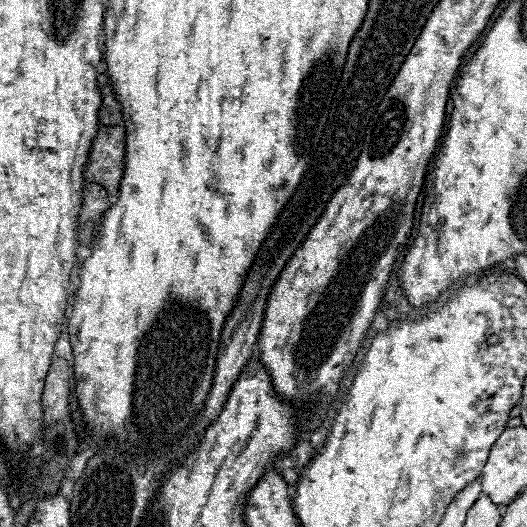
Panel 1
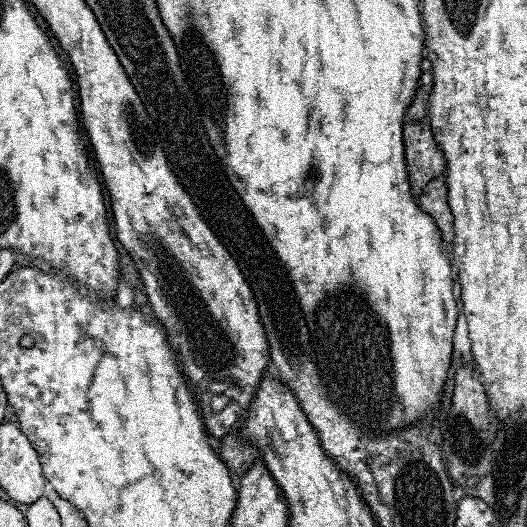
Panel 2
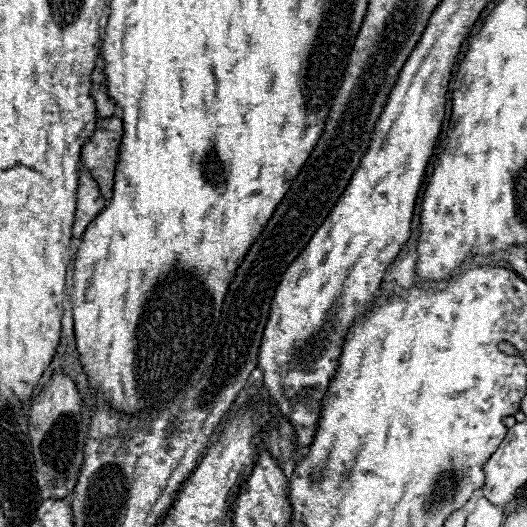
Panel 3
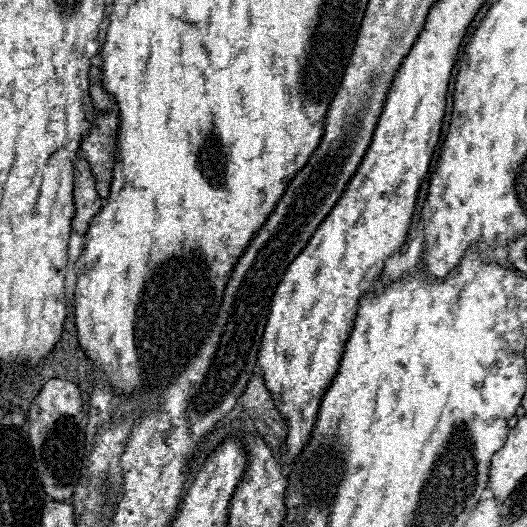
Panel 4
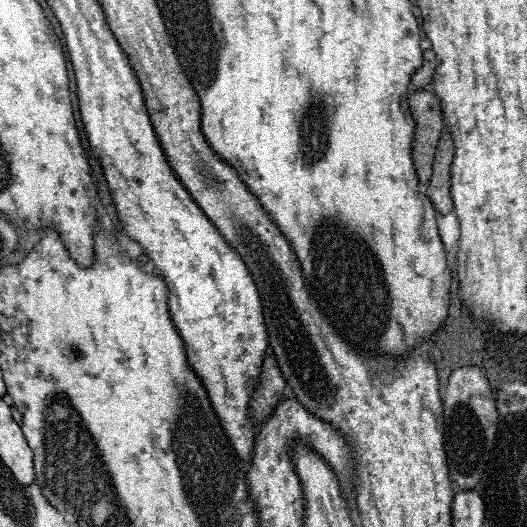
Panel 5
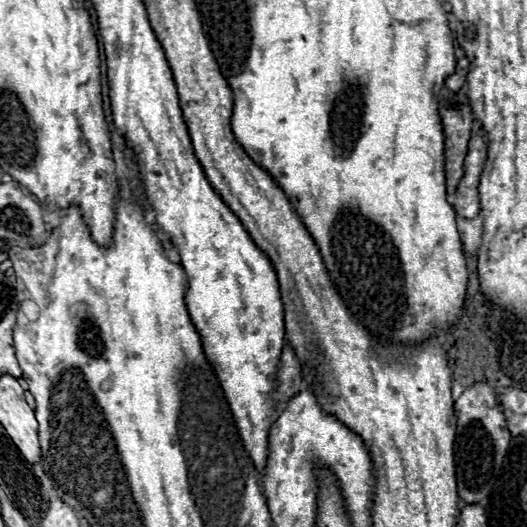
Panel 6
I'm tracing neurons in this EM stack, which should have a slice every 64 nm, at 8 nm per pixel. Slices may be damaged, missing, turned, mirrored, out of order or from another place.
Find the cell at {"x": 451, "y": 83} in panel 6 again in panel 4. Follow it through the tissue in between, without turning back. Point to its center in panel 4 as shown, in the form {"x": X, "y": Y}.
{"x": 104, "y": 102}

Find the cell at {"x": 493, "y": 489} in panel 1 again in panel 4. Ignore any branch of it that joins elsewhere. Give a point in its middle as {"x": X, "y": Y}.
{"x": 525, "y": 442}

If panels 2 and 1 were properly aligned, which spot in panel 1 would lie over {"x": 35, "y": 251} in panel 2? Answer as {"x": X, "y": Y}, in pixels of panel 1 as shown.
{"x": 491, "y": 251}

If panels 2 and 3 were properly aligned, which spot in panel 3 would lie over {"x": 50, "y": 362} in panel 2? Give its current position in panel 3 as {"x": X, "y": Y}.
{"x": 476, "y": 362}

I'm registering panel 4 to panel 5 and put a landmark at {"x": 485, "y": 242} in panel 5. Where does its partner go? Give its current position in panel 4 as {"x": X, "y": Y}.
{"x": 40, "y": 256}

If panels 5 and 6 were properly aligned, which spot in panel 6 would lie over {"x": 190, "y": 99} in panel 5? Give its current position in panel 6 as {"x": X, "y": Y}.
{"x": 222, "y": 95}

